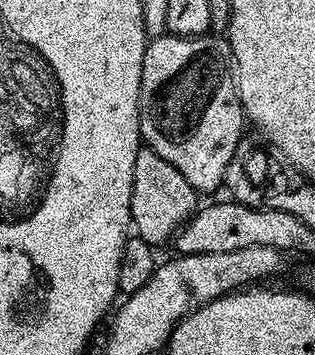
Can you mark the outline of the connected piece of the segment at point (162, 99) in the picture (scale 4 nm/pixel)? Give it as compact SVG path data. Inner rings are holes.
M164 34L154 37L148 43L145 50L145 58L141 62L141 86L139 87L139 134L142 143L146 147L151 148L157 154L161 154L161 158L165 158L165 162L169 162L169 166L177 166L177 170L181 170L181 174L185 174L185 182L189 182L189 186L193 186L196 193L215 192L223 184L223 179L227 176L227 171L231 168L231 163L235 160L235 151L239 148L239 139L243 136L243 128L245 129L245 117L243 107L239 101L239 92L235 88L235 69L231 58L231 46L226 39L219 34L208 34L205 36L173 36Z

